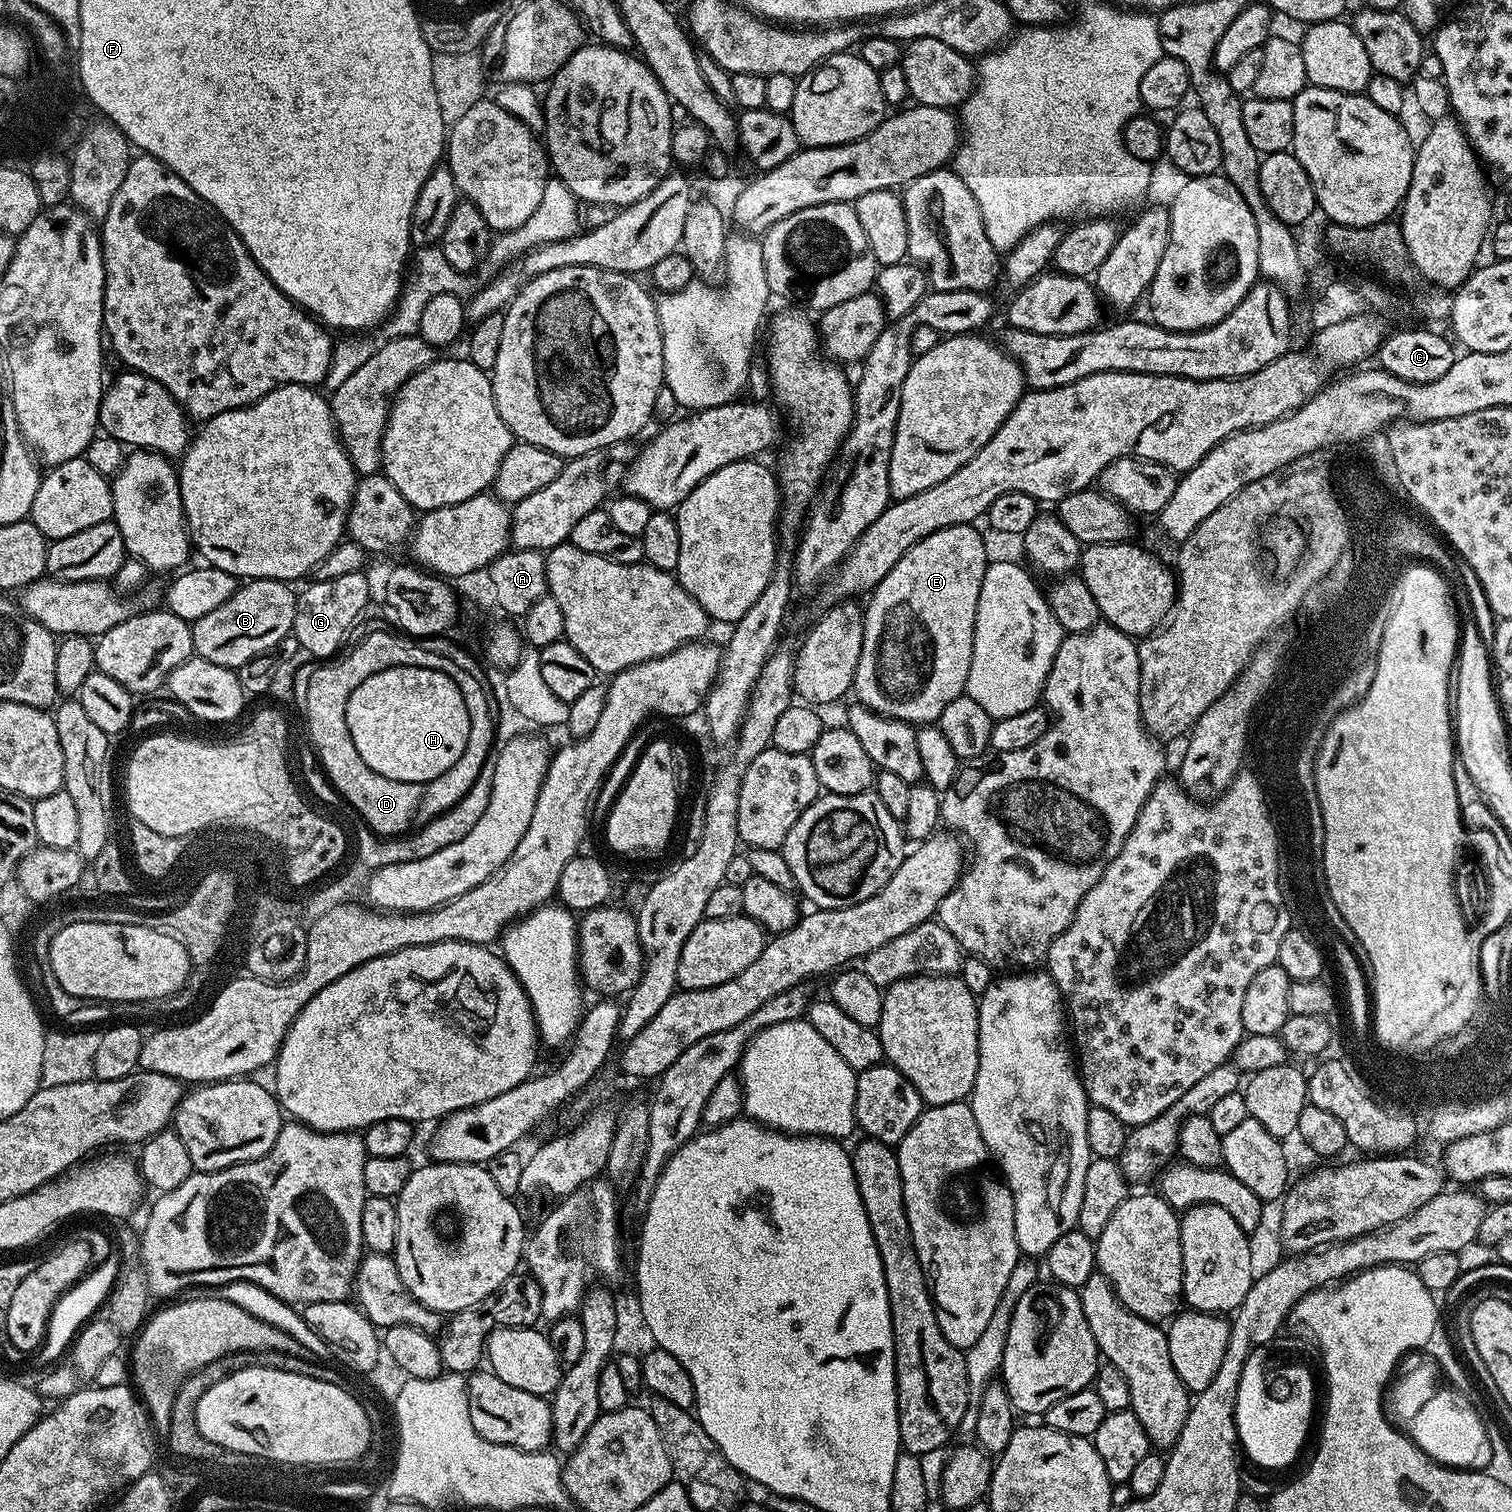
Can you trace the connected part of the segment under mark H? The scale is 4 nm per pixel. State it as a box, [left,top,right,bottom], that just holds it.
[346,666,470,786]

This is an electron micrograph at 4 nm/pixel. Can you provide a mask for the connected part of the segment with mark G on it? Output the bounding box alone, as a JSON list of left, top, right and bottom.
[291,571,368,658]

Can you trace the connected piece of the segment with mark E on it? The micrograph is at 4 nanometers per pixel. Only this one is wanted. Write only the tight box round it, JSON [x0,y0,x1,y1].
[854,524,990,726]

